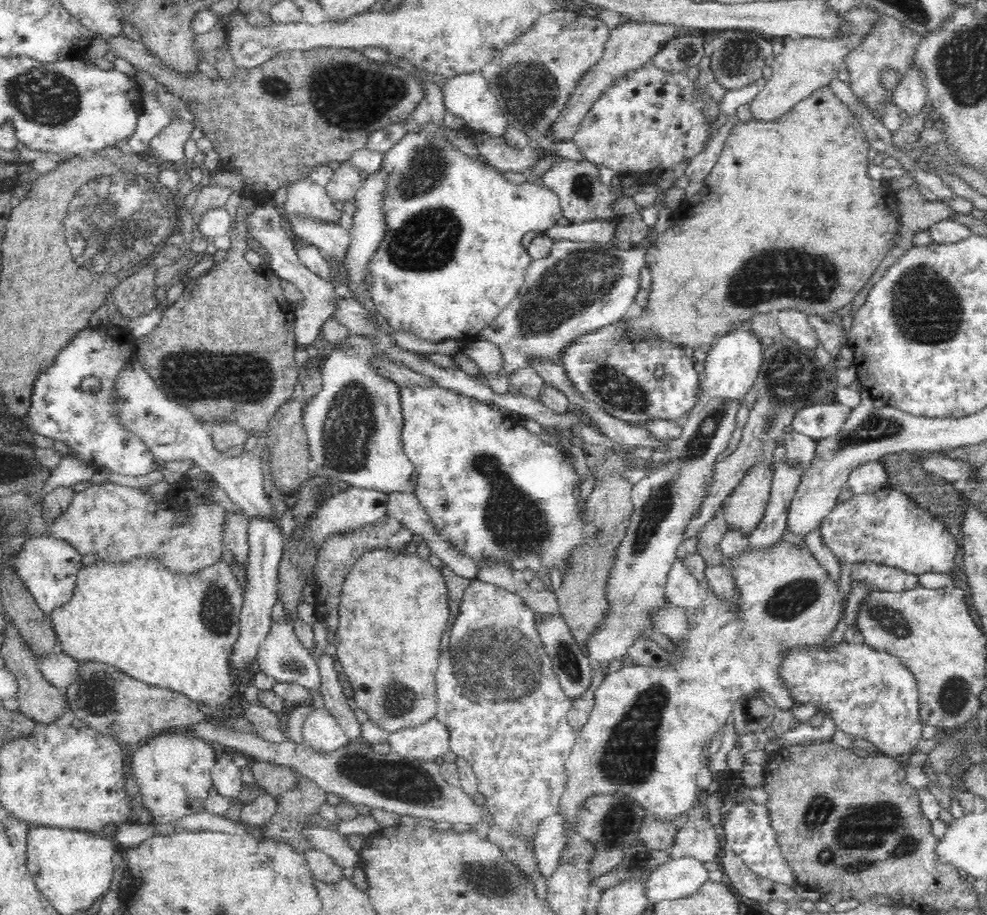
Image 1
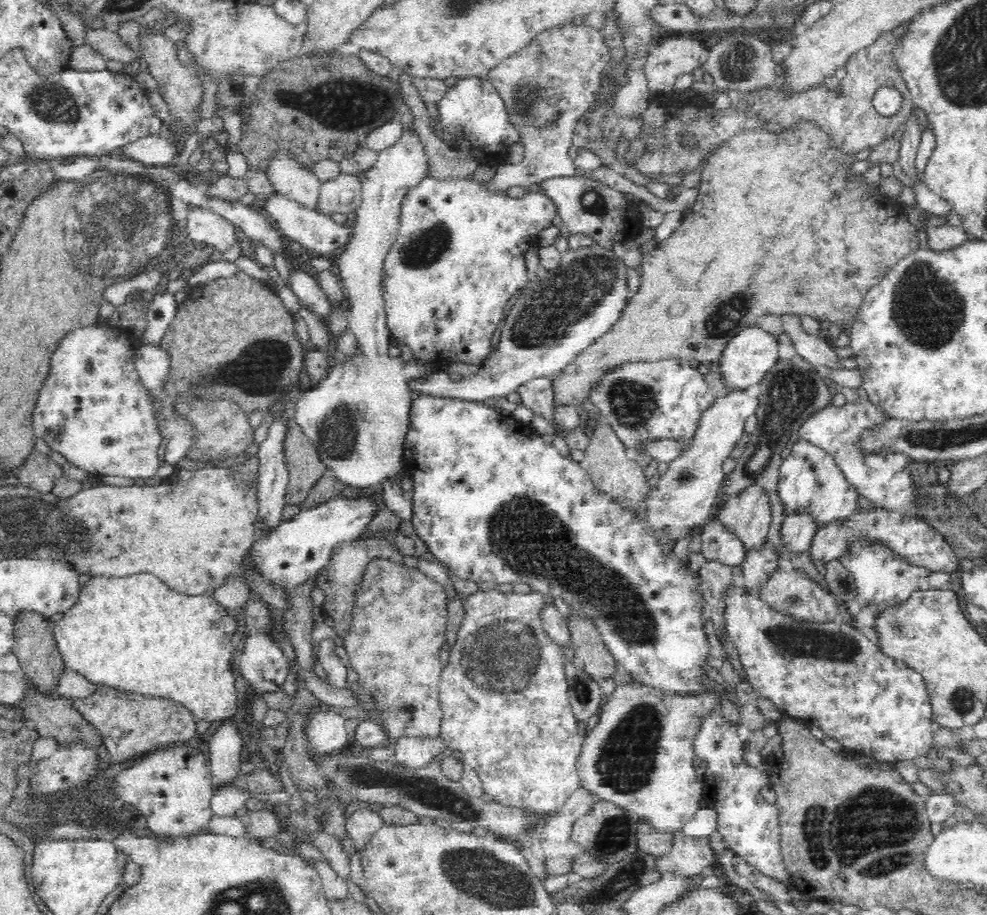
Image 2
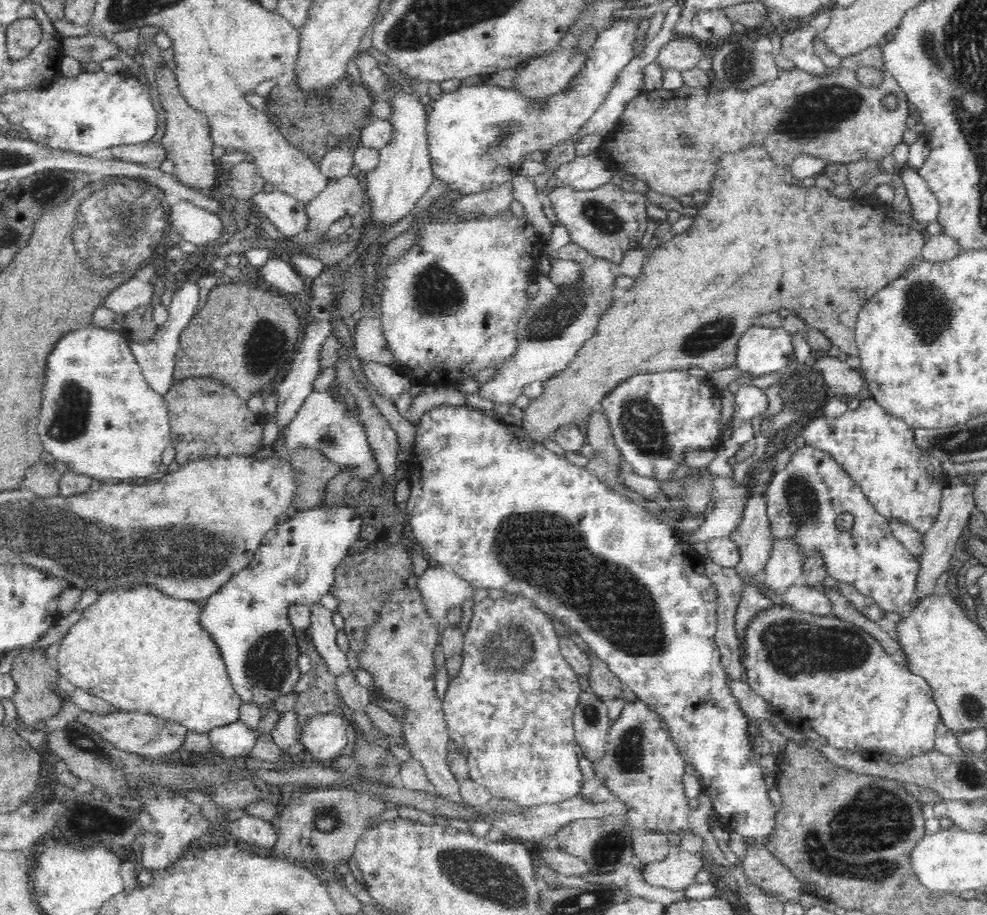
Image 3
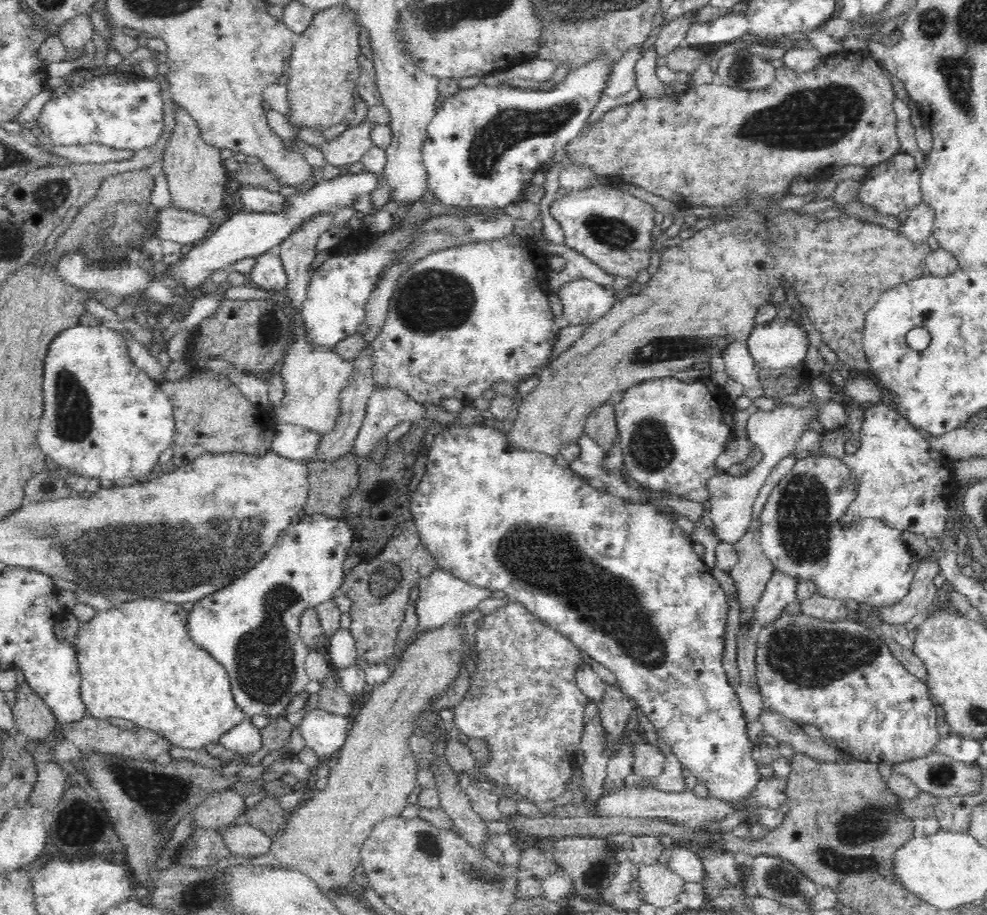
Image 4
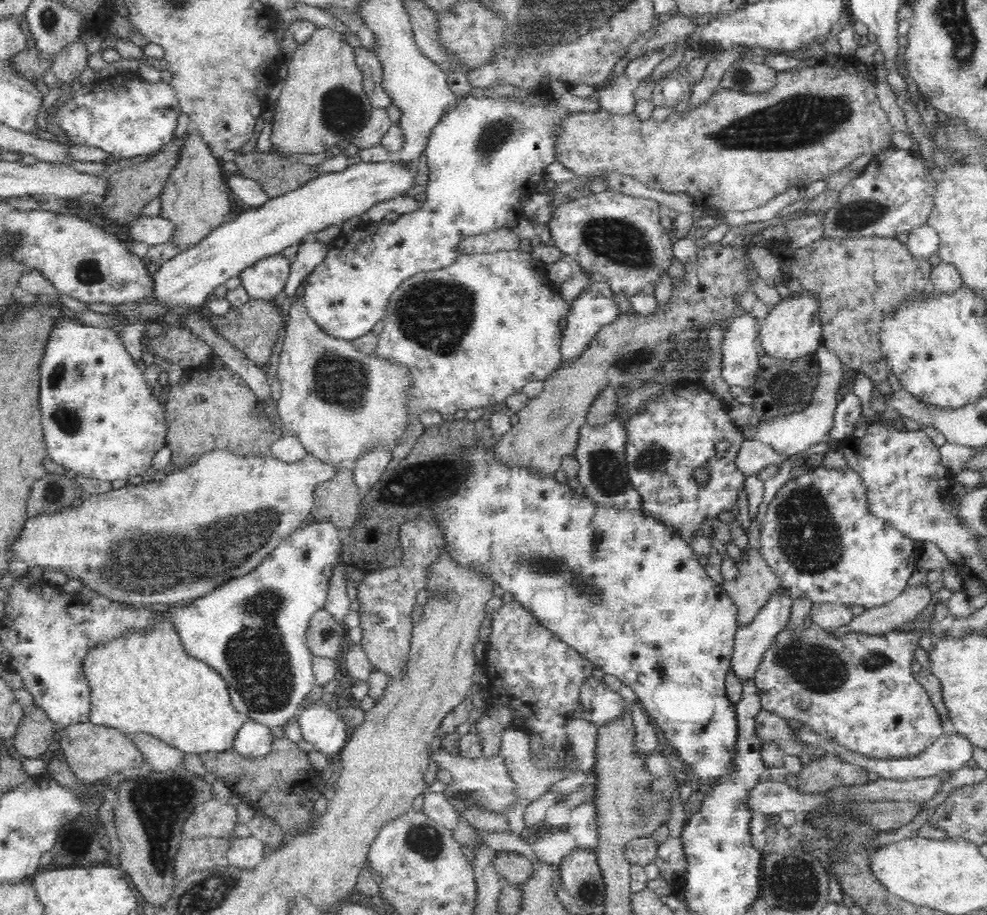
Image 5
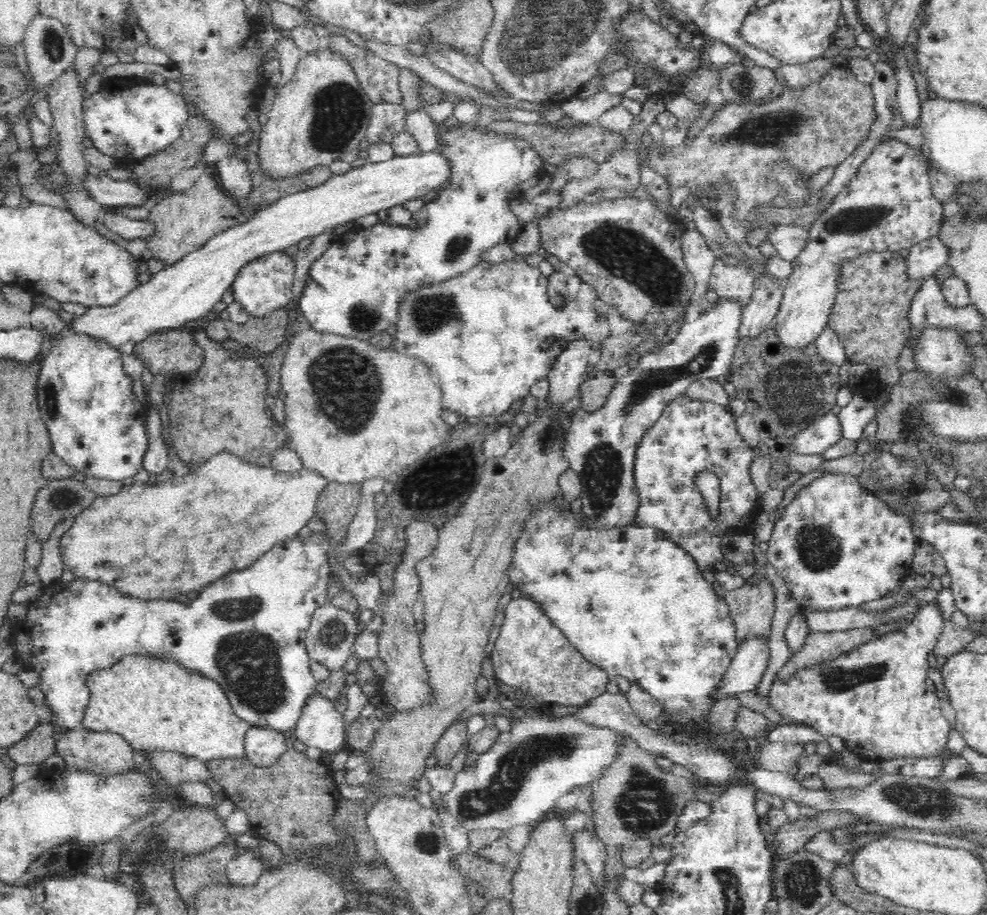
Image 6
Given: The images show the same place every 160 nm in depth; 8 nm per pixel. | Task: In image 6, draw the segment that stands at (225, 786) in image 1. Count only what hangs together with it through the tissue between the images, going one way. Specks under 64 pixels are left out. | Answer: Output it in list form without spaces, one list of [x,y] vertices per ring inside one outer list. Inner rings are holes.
[[[251,726],[244,735],[245,757],[254,766],[272,766],[287,750],[286,738],[289,733],[283,733],[268,727]]]

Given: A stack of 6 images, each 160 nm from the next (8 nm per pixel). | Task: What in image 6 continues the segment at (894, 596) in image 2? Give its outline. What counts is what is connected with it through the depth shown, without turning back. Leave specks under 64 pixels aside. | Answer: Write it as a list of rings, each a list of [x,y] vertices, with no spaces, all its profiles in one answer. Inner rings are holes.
[[[825,473],[798,490],[794,500],[784,506],[764,550],[776,574],[788,586],[791,597],[805,612],[812,613],[844,607],[861,608],[865,602],[884,598],[906,574],[913,574],[916,536],[909,520],[894,513],[885,501],[862,487],[854,474]]]

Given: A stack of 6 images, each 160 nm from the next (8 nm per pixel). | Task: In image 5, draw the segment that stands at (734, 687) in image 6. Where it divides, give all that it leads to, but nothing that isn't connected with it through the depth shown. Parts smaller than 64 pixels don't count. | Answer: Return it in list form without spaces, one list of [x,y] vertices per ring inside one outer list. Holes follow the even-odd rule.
[[[780,586],[772,592],[770,598],[767,598],[764,606],[758,610],[758,614],[754,616],[752,622],[746,624],[746,626],[739,626],[737,629],[730,668],[739,675],[743,682],[750,678],[755,678],[756,670],[758,670],[758,665],[760,665],[764,652],[768,650],[778,632],[788,626],[794,601],[794,597],[788,593],[788,589]]]

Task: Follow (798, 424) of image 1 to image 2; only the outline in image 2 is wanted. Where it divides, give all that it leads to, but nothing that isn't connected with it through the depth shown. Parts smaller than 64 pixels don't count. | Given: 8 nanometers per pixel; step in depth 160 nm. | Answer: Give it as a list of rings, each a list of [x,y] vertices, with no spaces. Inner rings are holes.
[[[870,400],[844,403],[844,406],[830,404],[814,412],[808,420],[804,421],[798,433],[800,439],[810,441],[831,454],[846,480],[856,487],[857,493],[871,500],[876,507],[920,514],[919,508],[915,505],[915,498],[913,498],[917,493],[916,486],[913,484],[907,467],[910,458],[905,454],[892,452],[864,456],[857,448],[859,432],[885,418],[884,412]]]

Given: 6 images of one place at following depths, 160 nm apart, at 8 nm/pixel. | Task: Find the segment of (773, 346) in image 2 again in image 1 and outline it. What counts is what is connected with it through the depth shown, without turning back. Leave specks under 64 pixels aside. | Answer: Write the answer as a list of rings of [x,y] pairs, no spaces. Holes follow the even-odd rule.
[[[734,330],[716,342],[707,350],[704,362],[704,373],[699,378],[699,389],[696,393],[696,405],[706,401],[715,401],[716,398],[730,398],[740,400],[754,386],[762,362],[760,341],[751,331]]]

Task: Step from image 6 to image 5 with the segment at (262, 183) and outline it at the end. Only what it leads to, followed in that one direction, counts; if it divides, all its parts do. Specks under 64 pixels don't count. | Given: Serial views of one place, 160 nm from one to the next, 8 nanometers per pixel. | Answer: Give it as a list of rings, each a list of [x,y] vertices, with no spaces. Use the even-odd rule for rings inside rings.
[[[270,153],[260,156],[264,156],[264,184],[260,186],[271,199],[297,190],[304,183],[318,177],[316,175],[318,166],[301,164],[297,160]]]

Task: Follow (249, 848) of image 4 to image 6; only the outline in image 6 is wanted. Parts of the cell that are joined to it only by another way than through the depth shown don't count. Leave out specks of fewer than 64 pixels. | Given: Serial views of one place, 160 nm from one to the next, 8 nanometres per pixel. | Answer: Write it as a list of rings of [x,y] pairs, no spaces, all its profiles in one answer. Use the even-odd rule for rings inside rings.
[[[241,849],[227,864],[226,878],[232,883],[252,886],[265,869],[264,861],[254,850]]]

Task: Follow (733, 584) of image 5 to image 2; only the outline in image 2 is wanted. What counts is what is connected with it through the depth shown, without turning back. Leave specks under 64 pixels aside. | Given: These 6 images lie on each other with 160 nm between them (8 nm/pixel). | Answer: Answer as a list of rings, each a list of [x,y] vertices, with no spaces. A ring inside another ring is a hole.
[[[760,485],[748,486],[719,510],[718,520],[725,529],[742,539],[746,551],[759,547],[768,536],[770,498]]]

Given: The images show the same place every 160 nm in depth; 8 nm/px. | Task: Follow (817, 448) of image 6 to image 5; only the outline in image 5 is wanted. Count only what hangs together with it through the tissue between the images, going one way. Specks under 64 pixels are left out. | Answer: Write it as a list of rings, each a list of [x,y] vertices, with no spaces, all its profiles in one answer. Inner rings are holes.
[[[823,342],[815,350],[816,358],[820,366],[820,376],[812,395],[812,400],[804,410],[794,414],[778,414],[772,420],[760,420],[760,424],[756,426],[756,430],[750,430],[747,434],[750,438],[762,441],[769,444],[776,454],[783,458],[791,457],[792,455],[802,454],[808,448],[819,444],[820,442],[829,442],[829,431],[833,426],[836,404],[838,402],[838,390],[845,383],[845,376],[848,374],[841,360],[830,352]]]

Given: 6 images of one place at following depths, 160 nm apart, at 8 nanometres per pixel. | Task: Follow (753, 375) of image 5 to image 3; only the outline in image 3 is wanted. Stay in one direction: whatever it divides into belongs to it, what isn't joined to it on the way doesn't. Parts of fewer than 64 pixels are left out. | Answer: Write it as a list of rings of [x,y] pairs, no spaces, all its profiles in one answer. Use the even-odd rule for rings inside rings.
[[[742,385],[734,395],[734,406],[736,408],[726,430],[738,430],[744,422],[750,422],[758,416],[762,418],[768,409],[768,396],[759,387]]]

